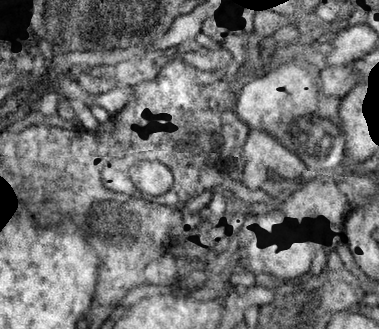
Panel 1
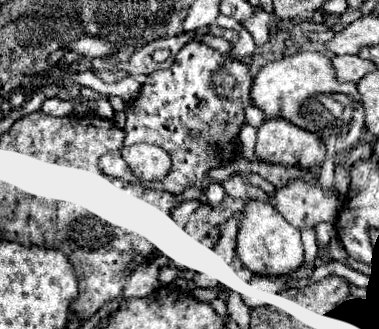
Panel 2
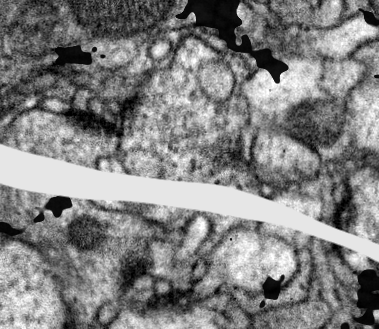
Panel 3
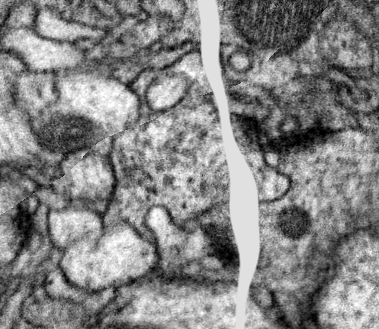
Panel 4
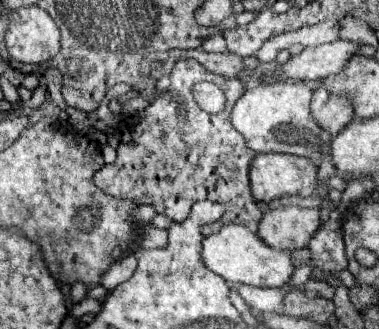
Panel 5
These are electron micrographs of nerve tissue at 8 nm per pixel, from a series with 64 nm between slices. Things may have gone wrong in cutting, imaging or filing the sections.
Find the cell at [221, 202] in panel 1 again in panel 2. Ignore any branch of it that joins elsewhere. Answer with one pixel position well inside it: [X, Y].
[215, 194]

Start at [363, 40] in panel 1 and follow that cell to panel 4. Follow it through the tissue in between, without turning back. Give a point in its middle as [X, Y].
[39, 55]

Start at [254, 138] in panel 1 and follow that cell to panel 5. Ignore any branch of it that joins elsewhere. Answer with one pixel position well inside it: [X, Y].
[272, 176]

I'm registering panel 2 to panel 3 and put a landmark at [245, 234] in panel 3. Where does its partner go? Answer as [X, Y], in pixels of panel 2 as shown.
[256, 210]

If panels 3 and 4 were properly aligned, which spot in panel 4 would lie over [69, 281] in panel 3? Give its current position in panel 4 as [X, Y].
[307, 272]

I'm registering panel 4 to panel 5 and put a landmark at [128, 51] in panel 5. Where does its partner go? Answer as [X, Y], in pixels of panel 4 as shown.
[266, 46]

